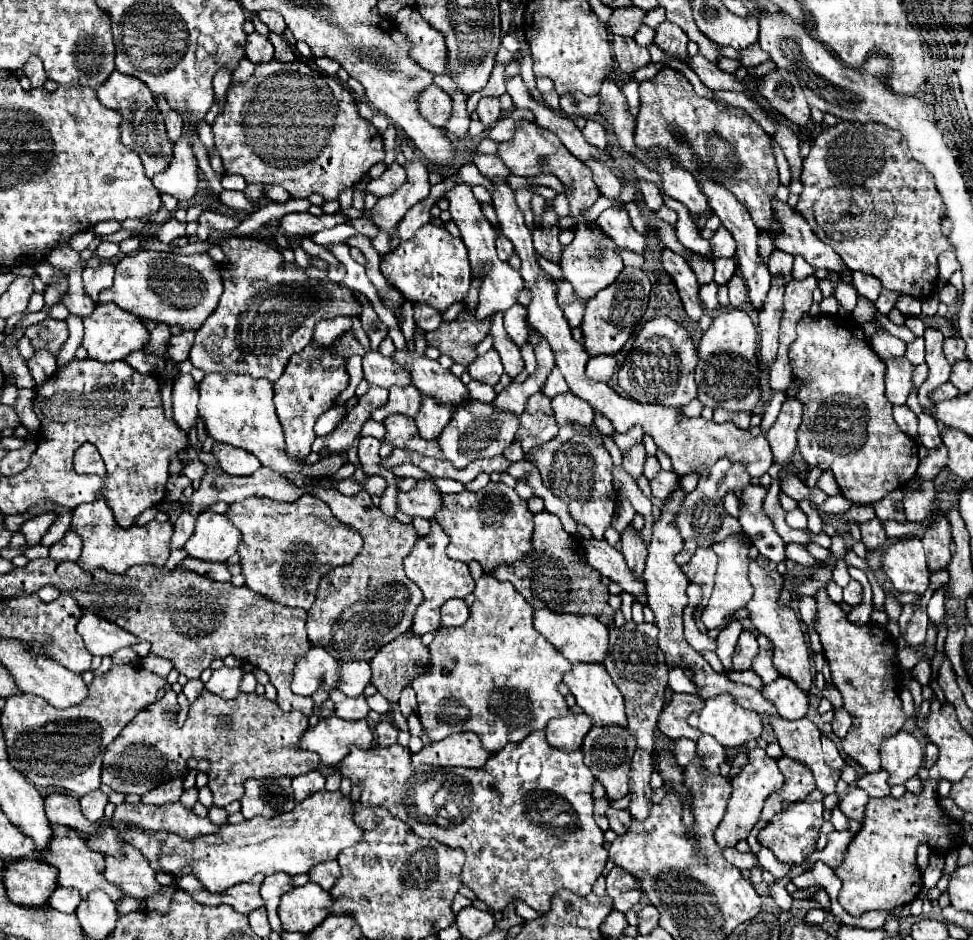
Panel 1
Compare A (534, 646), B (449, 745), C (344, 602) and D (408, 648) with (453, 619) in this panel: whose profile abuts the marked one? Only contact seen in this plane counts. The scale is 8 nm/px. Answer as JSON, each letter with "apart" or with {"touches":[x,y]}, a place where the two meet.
{"A":{"touches":[459,625]},"B":"apart","C":"apart","D":"apart"}

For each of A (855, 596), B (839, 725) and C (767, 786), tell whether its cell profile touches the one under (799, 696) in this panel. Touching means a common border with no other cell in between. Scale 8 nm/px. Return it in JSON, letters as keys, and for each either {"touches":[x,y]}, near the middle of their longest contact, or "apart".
{"A":"apart","B":"apart","C":"apart"}

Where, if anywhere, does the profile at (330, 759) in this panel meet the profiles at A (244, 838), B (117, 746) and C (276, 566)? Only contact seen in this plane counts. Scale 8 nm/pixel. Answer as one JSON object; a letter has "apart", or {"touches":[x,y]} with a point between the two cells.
{"A":"apart","B":{"touches":[308,749]},"C":"apart"}

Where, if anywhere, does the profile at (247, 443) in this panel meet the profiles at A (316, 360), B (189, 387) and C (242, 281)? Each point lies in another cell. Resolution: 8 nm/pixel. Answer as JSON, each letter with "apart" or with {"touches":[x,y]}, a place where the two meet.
{"A":{"touches":[281,426]},"B":{"touches":[198,401]},"C":{"touches":[241,374]}}

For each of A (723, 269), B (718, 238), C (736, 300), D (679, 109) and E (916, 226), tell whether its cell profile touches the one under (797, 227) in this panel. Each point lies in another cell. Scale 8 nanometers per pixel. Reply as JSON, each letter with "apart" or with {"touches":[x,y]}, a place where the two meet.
{"A":"apart","B":"apart","C":"apart","D":{"touches":[775,213]},"E":{"touches":[818,236]}}

